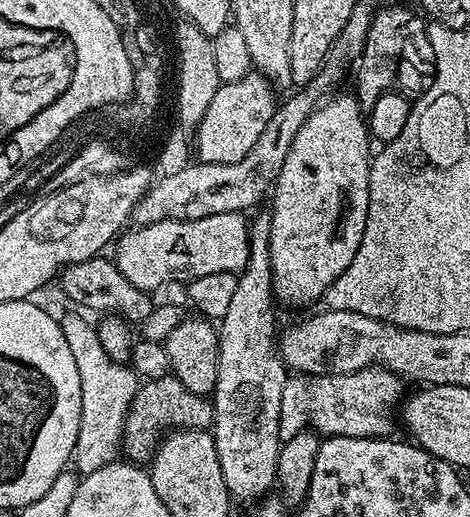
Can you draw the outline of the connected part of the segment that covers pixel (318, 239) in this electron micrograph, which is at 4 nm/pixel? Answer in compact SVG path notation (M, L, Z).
M355 93L339 94L321 102L302 128L298 128L298 136L294 136L290 152L286 152L286 161L270 194L272 293L277 303L285 302L288 306L319 303L330 284L334 284L334 280L350 268L350 260L354 260L354 252L358 252L358 244L362 244L362 232L366 228L370 201L370 135L366 114L360 109Z

